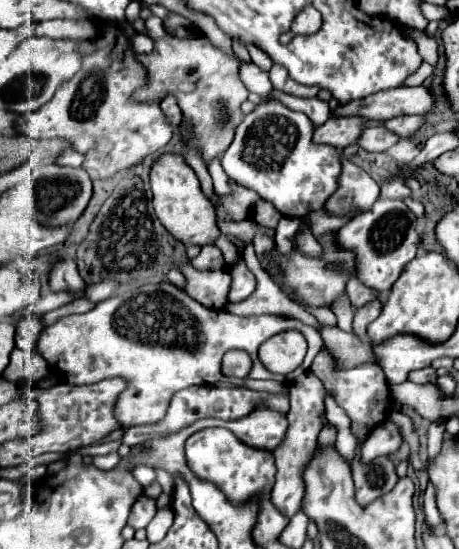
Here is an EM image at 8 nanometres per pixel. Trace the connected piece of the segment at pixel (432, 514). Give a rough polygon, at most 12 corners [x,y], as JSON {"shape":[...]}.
{"shape":[[432,482],[424,492],[426,524],[436,530],[440,512]]}

